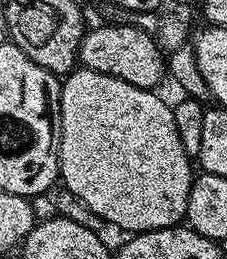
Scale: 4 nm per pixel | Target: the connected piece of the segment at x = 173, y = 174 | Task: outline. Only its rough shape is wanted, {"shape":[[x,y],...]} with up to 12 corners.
{"shape":[[83,67],[60,86],[59,180],[128,235],[179,225],[172,105]]}

